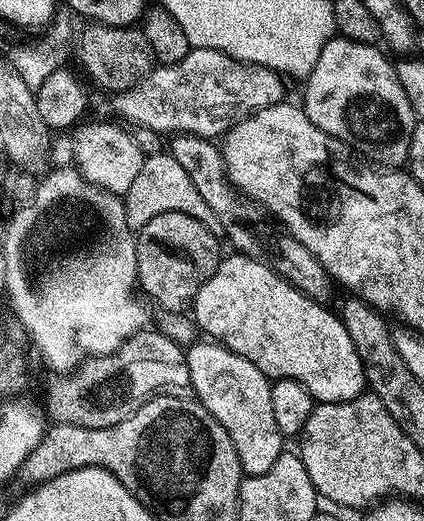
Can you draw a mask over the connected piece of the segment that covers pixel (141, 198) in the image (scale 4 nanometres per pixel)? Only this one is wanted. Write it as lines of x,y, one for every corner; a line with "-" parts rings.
170,152
162,154
149,154
144,157
141,164
141,172
137,172
137,177
129,188
127,194
122,195
124,216
128,228
132,232
138,232
142,226
149,224
153,216
161,216
165,212
181,212
185,216
193,216
213,235
222,235
221,220
217,220
217,212
205,204
201,192
197,192
197,187
193,185
193,180
189,180
189,175
173,160

